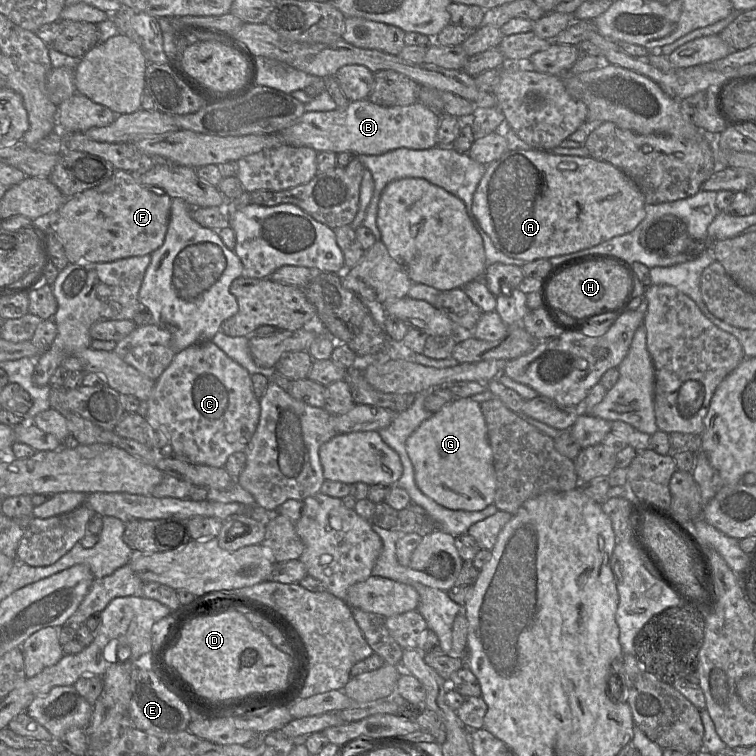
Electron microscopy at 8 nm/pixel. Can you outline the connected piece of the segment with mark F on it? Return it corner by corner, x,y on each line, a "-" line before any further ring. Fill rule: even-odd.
116,169
113,183
114,189
110,192
88,189
67,198
58,210
45,219
45,224
60,240
69,263
113,262
132,256
151,255
164,243
172,198
158,186
143,186
135,175
124,170

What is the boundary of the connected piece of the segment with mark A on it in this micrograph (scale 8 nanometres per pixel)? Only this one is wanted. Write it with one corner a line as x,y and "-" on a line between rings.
507,150
498,159
487,164
485,174
481,178
473,195
472,211
479,221
482,229
489,235
497,249
507,256
530,262
536,259
561,256
591,248
613,237
620,236
633,231
645,218
645,197
638,185
620,169
614,165
599,161
591,156
577,157
556,155
551,151
530,150

